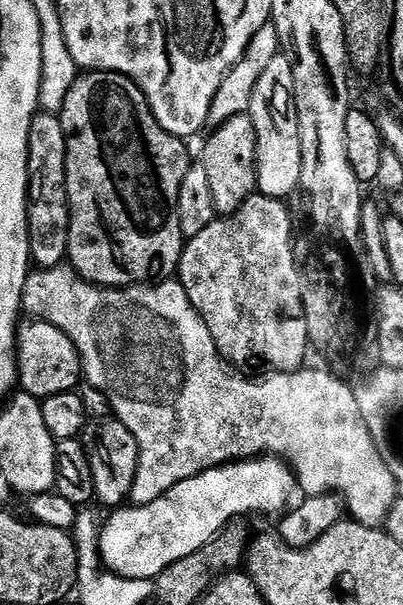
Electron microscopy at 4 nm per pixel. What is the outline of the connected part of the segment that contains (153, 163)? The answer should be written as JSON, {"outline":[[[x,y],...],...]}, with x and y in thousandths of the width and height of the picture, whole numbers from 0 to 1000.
{"outline":[[[218,117],[191,126],[184,144],[174,147],[174,157],[164,160],[159,182],[144,192],[169,231],[164,309],[169,311],[174,375],[169,377],[166,436],[186,445],[189,453],[206,464],[221,464],[226,471],[243,471],[261,478],[315,478],[320,471],[362,471],[434,460],[447,443],[447,430],[462,403],[454,369],[447,365],[444,316],[471,278],[467,246],[457,241],[464,238],[449,228],[422,223],[407,215],[392,203],[392,197],[377,188],[377,179],[355,150],[320,127],[305,127],[298,121]]]}

